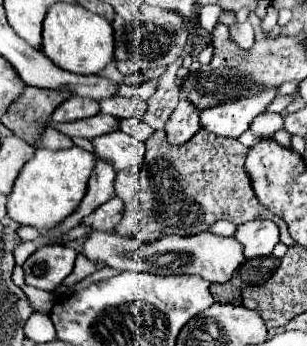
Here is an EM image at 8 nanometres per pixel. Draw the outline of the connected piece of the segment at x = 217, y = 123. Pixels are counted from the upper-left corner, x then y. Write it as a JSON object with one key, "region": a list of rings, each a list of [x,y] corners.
{"region":[[[276,88],[260,90],[256,96],[236,98],[228,102],[220,102],[218,106],[206,108],[200,112],[202,126],[218,136],[238,138],[244,134],[256,116],[264,114],[268,104],[276,98]]]}

